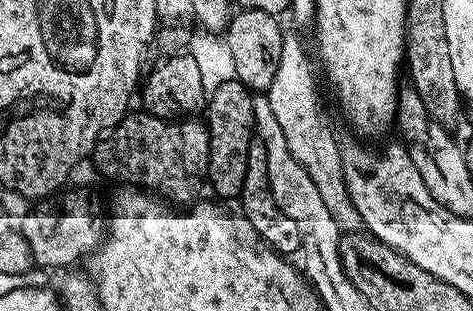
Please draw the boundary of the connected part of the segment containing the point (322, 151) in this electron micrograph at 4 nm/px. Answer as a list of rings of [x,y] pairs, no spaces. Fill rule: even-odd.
[[[286,30],[282,39],[281,60],[277,67],[277,74],[273,79],[272,85],[266,91],[269,107],[276,114],[276,120],[280,123],[281,129],[284,130],[285,141],[288,142],[289,151],[301,165],[305,166],[305,171],[313,177],[317,189],[320,190],[320,196],[324,199],[324,204],[328,206],[329,211],[338,221],[342,230],[358,230],[362,224],[362,219],[356,211],[356,207],[349,197],[348,187],[344,183],[343,170],[341,169],[340,142],[336,141],[332,131],[327,127],[319,113],[319,105],[315,95],[317,87],[313,69],[306,51],[300,39],[289,30]]]

